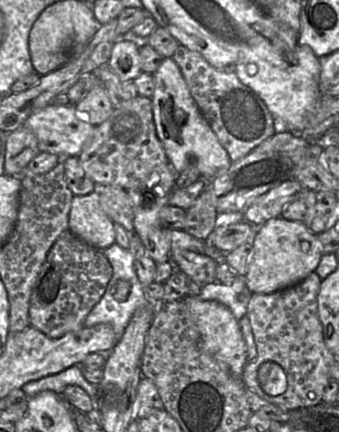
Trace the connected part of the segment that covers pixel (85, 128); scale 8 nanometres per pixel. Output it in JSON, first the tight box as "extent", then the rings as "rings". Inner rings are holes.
{"extent":[23,104,95,157],"rings":[[[50,104],[29,116],[23,126],[35,134],[41,152],[50,152],[61,157],[79,156],[95,130],[95,126],[78,113],[75,104]]]}

